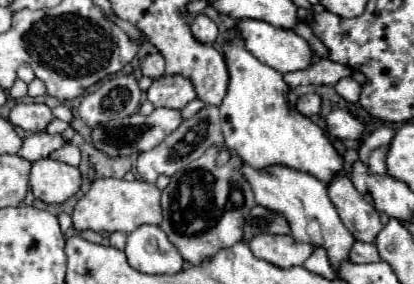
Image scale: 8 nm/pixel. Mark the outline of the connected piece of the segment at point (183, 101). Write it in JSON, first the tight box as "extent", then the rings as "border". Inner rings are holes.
{"extent":[147,75,197,109],"border":[[[163,75],[155,79],[153,85],[147,89],[147,99],[155,107],[181,109],[195,97],[197,93],[193,91],[191,81],[187,81],[183,75]]]}

